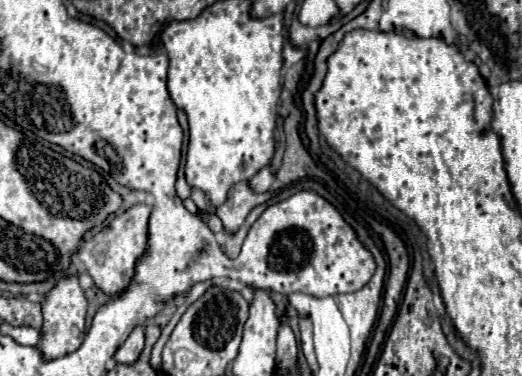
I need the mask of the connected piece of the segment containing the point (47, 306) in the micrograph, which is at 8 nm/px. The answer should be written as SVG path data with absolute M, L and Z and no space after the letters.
M78 275L62 277L58 283L46 293L42 301L42 313L44 313L44 325L42 325L42 341L38 343L38 349L42 351L44 359L56 359L64 357L66 353L72 353L80 347L84 341L84 317L86 317L86 297L80 287Z

